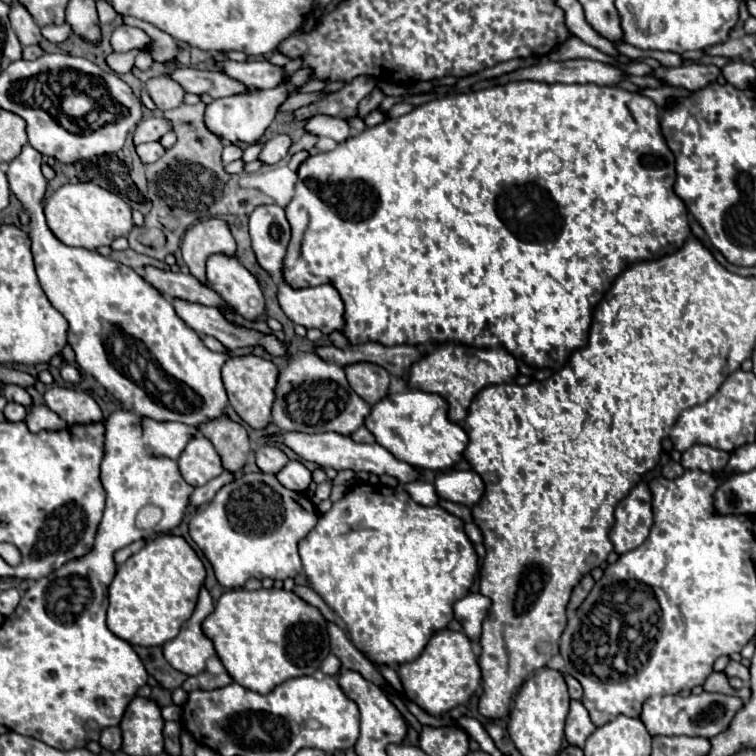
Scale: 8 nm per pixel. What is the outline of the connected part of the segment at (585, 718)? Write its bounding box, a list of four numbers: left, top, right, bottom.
[564,700,596,746]

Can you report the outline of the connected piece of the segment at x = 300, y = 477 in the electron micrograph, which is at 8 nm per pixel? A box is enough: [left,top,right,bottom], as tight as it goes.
[276,460,312,492]

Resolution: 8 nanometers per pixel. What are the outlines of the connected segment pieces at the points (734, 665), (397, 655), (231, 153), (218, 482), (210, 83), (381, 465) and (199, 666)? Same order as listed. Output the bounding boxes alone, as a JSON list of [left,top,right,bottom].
[[726,662,750,684],[298,484,478,666],[222,142,242,164],[190,470,234,506],[168,68,248,98],[266,432,418,484],[162,586,216,676]]

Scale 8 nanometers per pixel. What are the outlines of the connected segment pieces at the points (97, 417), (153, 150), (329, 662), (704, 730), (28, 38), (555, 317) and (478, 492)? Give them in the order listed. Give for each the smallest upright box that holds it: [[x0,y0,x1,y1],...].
[[44,386,104,424],[136,142,164,164],[321,654,342,676],[640,694,742,738],[10,2,42,46],[284,80,692,370],[434,470,484,506]]

